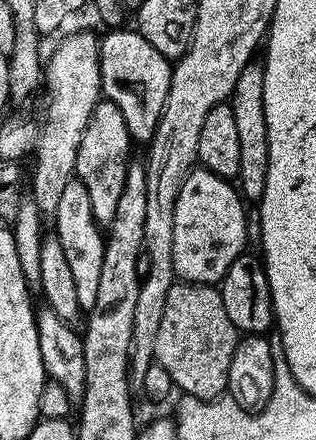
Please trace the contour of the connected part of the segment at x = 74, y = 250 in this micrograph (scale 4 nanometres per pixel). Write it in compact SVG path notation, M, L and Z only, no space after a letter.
M76 180L63 188L63 197L59 200L59 208L55 215L57 227L55 233L59 244L63 244L63 252L67 256L67 264L71 268L79 304L82 311L95 308L95 296L99 293L99 275L103 269L103 252L105 251L105 234L98 226L91 212L91 200L87 197L87 188Z

